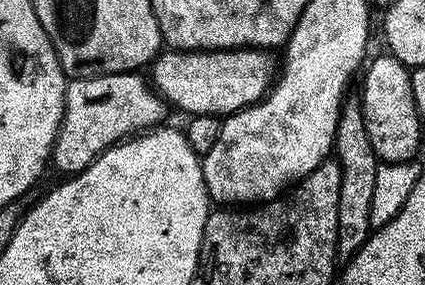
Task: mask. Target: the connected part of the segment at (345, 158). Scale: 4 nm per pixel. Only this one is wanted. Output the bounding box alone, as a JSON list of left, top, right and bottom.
[335,100,379,262]

